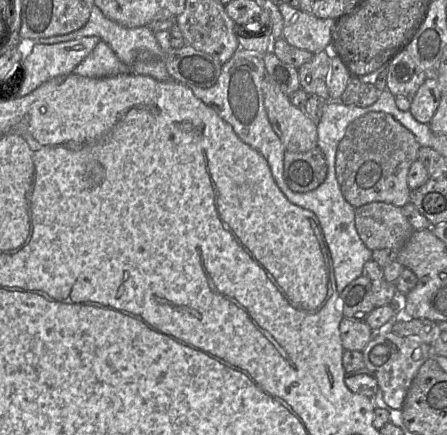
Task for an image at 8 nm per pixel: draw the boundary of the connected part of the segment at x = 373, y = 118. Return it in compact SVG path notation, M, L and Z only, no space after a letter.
M370 111L351 122L336 153L336 176L344 198L358 208L371 202L402 207L410 202L408 171L421 146L414 134L390 114Z

